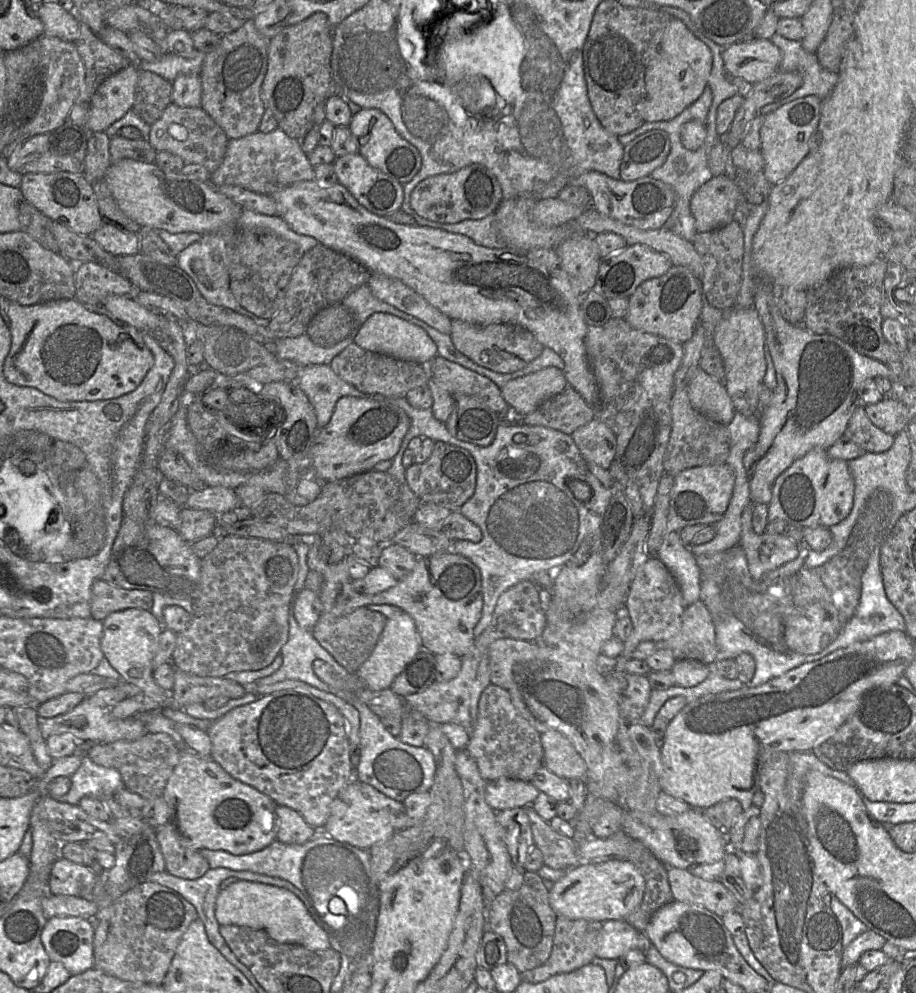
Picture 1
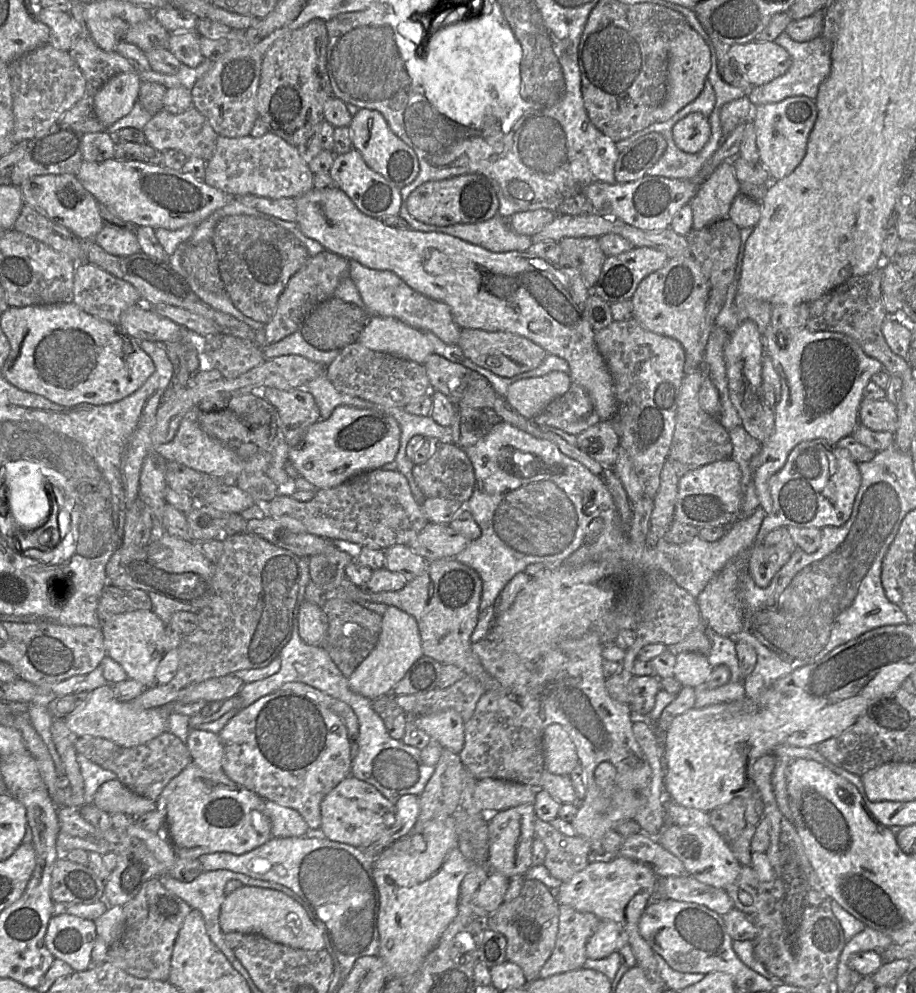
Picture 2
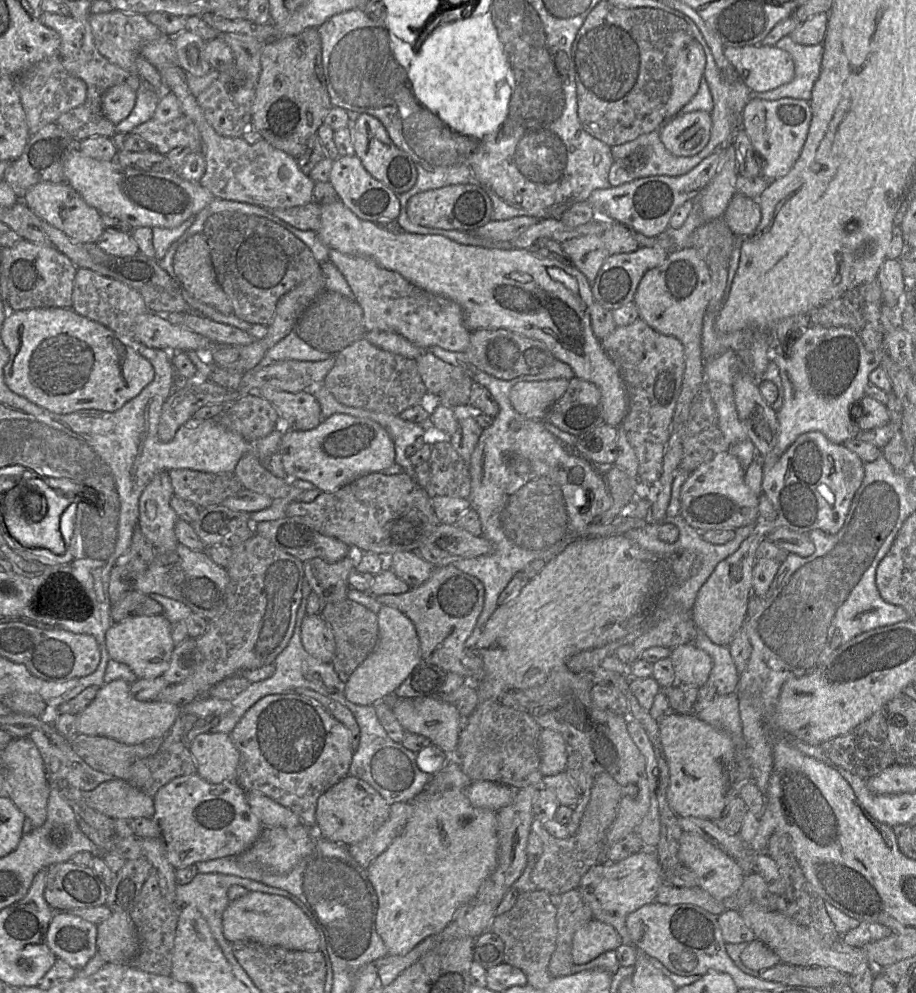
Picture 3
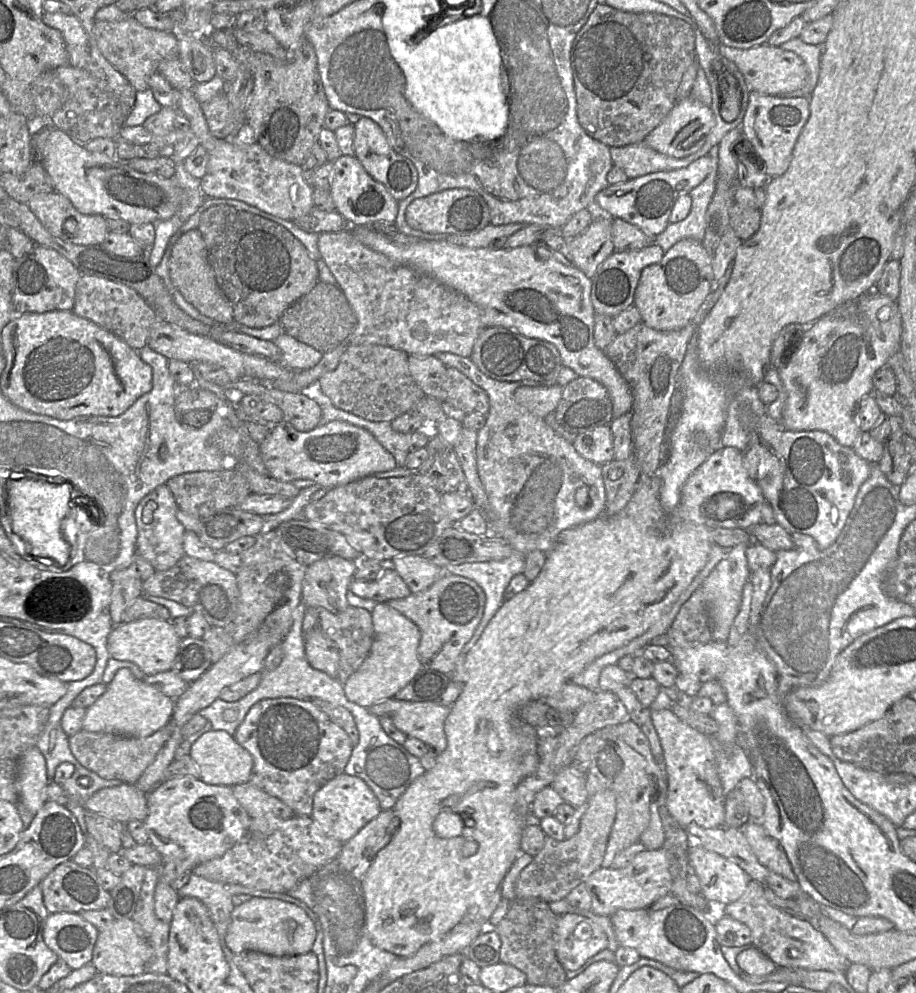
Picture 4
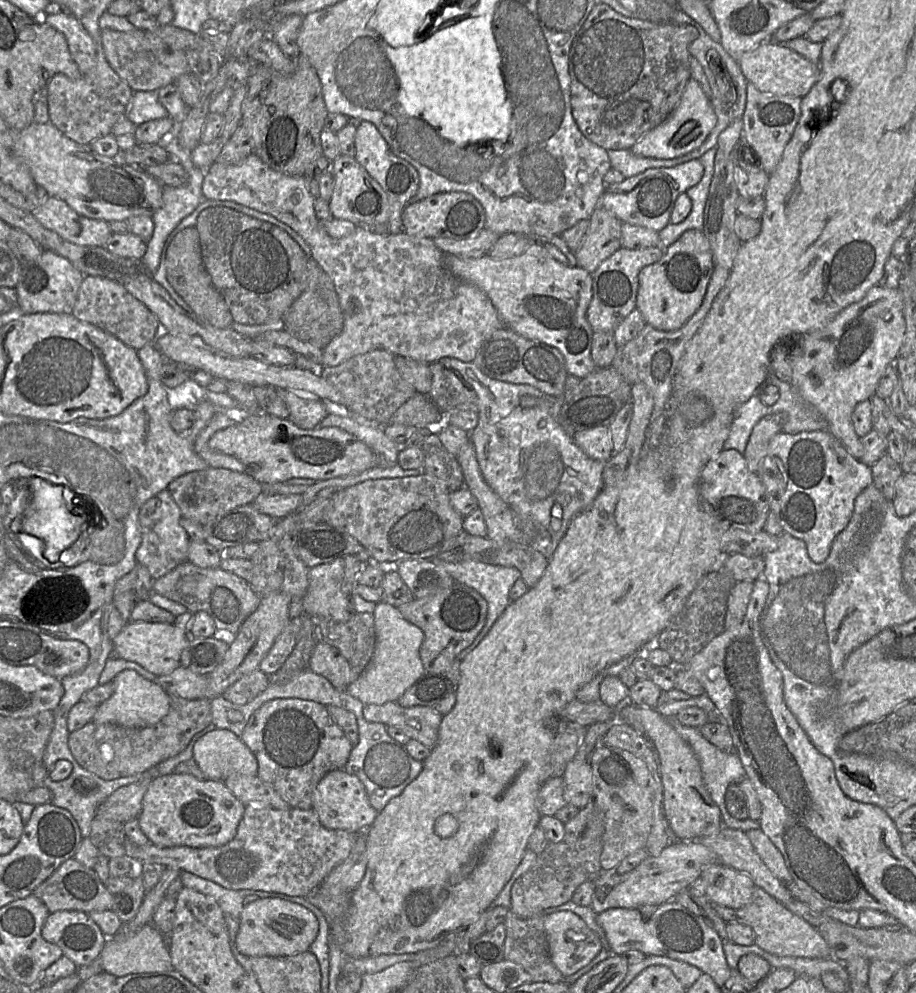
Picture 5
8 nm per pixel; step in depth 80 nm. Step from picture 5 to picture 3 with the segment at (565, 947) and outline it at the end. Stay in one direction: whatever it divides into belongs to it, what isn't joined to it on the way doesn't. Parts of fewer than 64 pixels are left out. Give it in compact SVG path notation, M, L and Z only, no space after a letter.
M593 918L574 934L573 963L574 965L586 964L602 953L616 950L621 944L621 936L613 926Z

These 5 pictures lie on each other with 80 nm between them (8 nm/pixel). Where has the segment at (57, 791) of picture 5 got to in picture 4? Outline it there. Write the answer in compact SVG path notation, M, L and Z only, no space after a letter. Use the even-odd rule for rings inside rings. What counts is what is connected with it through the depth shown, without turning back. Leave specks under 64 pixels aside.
M75 763L74 771L71 776L60 785L68 796L68 802L65 807L75 816L82 833L88 834L85 823L85 802L98 790L106 787L113 787L122 784L118 779L106 780L96 773L84 768L80 763ZM80 777L88 777L91 785L88 787L81 786L78 779Z

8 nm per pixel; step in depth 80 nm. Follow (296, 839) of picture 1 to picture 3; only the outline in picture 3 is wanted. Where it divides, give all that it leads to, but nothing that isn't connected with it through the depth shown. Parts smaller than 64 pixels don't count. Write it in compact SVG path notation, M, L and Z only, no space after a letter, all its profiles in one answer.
M246 791L246 800L251 812L264 827L295 827L301 819L287 807L257 791Z

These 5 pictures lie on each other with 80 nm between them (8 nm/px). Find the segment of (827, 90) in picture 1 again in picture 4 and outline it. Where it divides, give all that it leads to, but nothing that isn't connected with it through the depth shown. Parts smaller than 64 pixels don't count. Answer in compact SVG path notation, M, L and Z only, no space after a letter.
M795 37L784 42L779 47L795 52L803 60L807 69L807 78L804 86L785 96L809 98L817 84L823 45L808 44L799 37Z

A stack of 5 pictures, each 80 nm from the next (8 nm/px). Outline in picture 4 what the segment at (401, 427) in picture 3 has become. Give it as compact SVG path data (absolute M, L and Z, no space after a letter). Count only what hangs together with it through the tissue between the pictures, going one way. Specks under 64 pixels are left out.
M337 408L328 412L328 417L322 418L320 425L331 421L343 421L363 428L393 455L398 467L405 467L405 460L412 445L412 434L403 434L392 429L391 422L373 422L355 416Z

